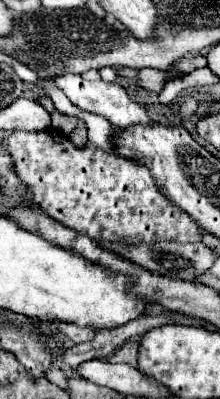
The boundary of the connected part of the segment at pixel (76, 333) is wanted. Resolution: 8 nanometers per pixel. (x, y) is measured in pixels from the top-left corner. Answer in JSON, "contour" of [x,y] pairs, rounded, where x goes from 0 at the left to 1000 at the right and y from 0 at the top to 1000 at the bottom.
{"contour":[[[245,805],[236,810],[236,825],[264,825],[273,835],[291,835],[309,850],[327,850],[336,860],[382,860],[382,855],[409,855],[418,850],[418,830],[409,820],[364,820],[345,810],[282,810],[273,805]]]}

